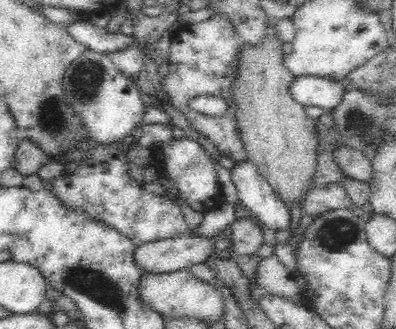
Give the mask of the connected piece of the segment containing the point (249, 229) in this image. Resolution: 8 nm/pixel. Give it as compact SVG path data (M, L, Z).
M252 218L233 221L227 230L231 251L241 254L256 254L258 248L264 244L261 227Z

